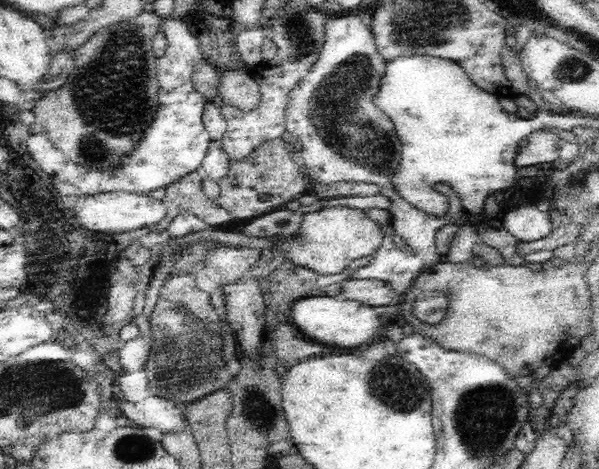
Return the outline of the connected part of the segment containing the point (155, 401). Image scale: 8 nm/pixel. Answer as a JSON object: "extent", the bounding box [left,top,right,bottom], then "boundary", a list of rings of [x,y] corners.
{"extent":[116,395,184,432],"boundary":[[[153,395],[146,399],[146,401],[140,401],[140,403],[132,403],[123,398],[116,401],[116,407],[120,411],[121,421],[131,422],[133,425],[145,427],[155,427],[161,432],[167,432],[172,430],[184,429],[184,415],[183,409],[179,409],[174,400],[165,397],[158,397]]]}

